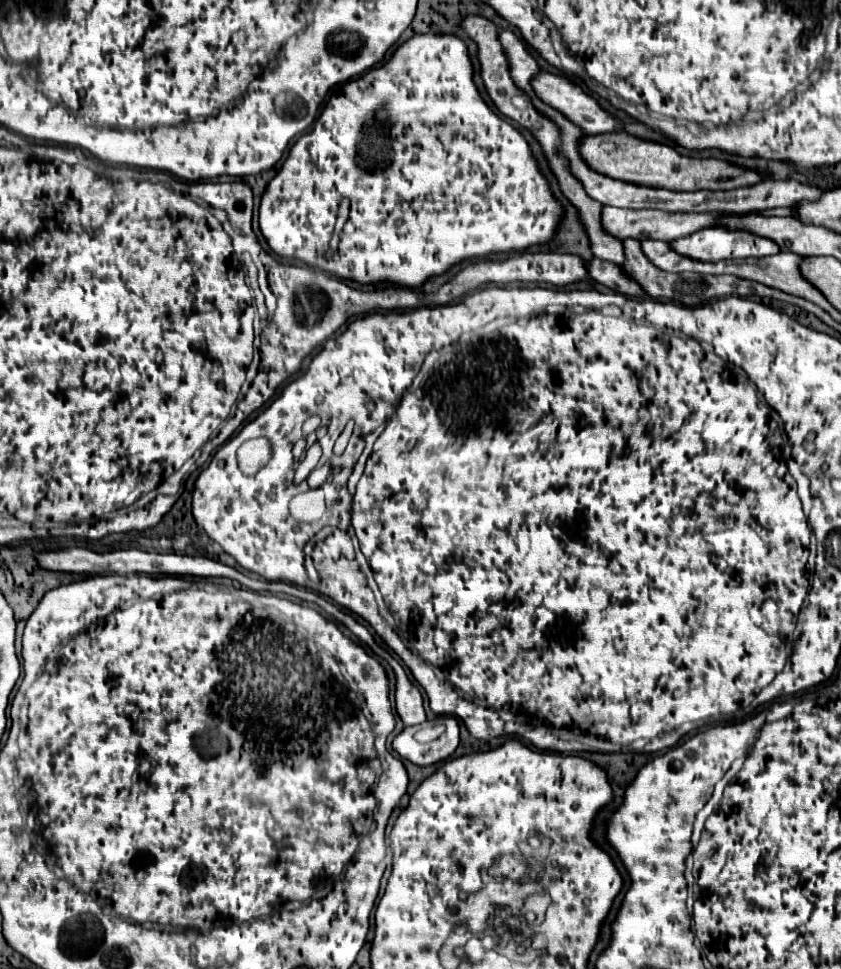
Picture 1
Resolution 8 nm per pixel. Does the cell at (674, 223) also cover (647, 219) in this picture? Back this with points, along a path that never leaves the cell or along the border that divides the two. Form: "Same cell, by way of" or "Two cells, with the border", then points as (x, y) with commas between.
Same cell, by way of (661, 223)

